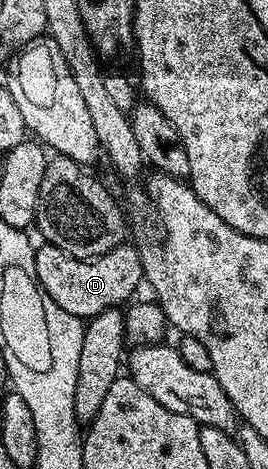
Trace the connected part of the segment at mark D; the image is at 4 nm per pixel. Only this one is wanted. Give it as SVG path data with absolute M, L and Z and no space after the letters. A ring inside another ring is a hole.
M42 243L37 246L34 262L36 271L33 276L41 292L46 293L52 299L52 303L56 303L56 307L68 311L68 315L76 315L83 319L94 317L108 308L117 309L125 306L135 296L133 293L144 285L140 255L137 248L130 243L120 244L120 251L113 249L112 255L105 253L104 261L100 260L100 263L98 257L96 263L91 263L85 257L73 257L60 251L60 247Z

